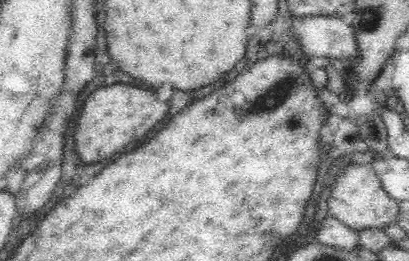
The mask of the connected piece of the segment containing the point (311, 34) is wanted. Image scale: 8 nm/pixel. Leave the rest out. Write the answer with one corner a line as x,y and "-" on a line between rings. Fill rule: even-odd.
313,16
297,19
293,25
293,33
300,40
308,57
328,57
339,60
351,60
359,62
359,42
353,25
345,24
340,17

